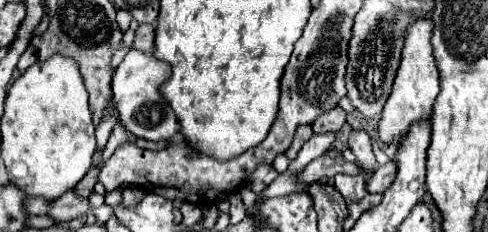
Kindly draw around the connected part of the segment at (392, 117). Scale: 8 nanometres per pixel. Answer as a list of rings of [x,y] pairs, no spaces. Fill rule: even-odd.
[[[418,19],[408,29],[406,43],[404,43],[404,57],[400,61],[392,93],[390,93],[390,97],[382,109],[380,121],[376,125],[376,133],[384,145],[400,143],[408,135],[408,131],[414,123],[430,119],[430,115],[432,115],[434,101],[440,93],[440,71],[436,67],[436,59],[432,55],[430,35],[432,35],[430,19]]]

